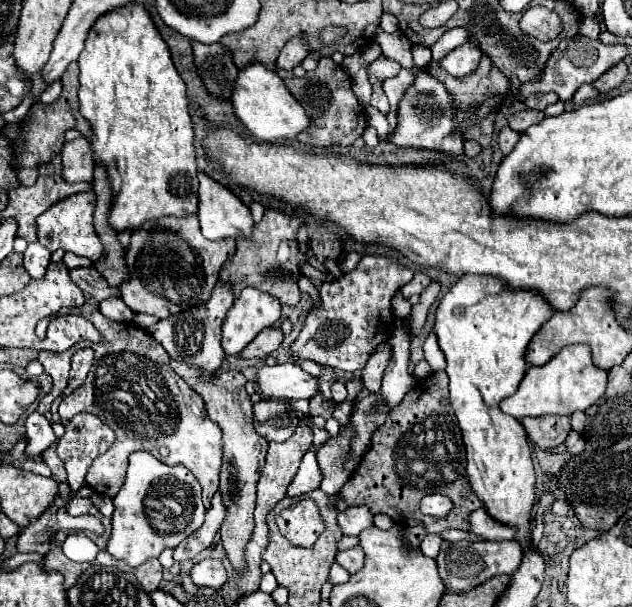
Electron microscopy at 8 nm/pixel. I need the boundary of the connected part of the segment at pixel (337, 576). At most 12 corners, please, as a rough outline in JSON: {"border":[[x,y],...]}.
{"border":[[336,562],[332,564],[328,582],[332,586],[348,580],[348,572]]}

